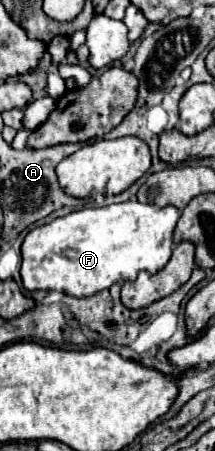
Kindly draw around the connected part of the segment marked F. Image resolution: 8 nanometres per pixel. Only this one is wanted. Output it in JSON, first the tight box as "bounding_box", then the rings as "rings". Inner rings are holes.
{"bounding_box":[22,200,180,298],"rings":[[[128,200],[102,208],[70,212],[50,224],[32,228],[22,242],[22,286],[26,290],[58,290],[68,296],[86,298],[116,282],[136,280],[138,272],[156,274],[172,254],[172,234],[180,210],[158,208]]]}

